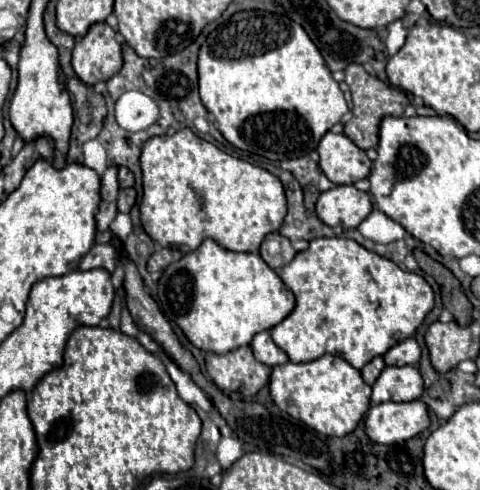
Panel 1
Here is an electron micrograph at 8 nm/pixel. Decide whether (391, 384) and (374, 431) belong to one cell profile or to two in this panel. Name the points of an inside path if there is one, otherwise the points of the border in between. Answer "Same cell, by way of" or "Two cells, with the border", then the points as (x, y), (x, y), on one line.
Two cells, with the border (371, 405), (381, 404), (382, 402), (389, 401), (413, 402), (414, 400), (420, 399)

